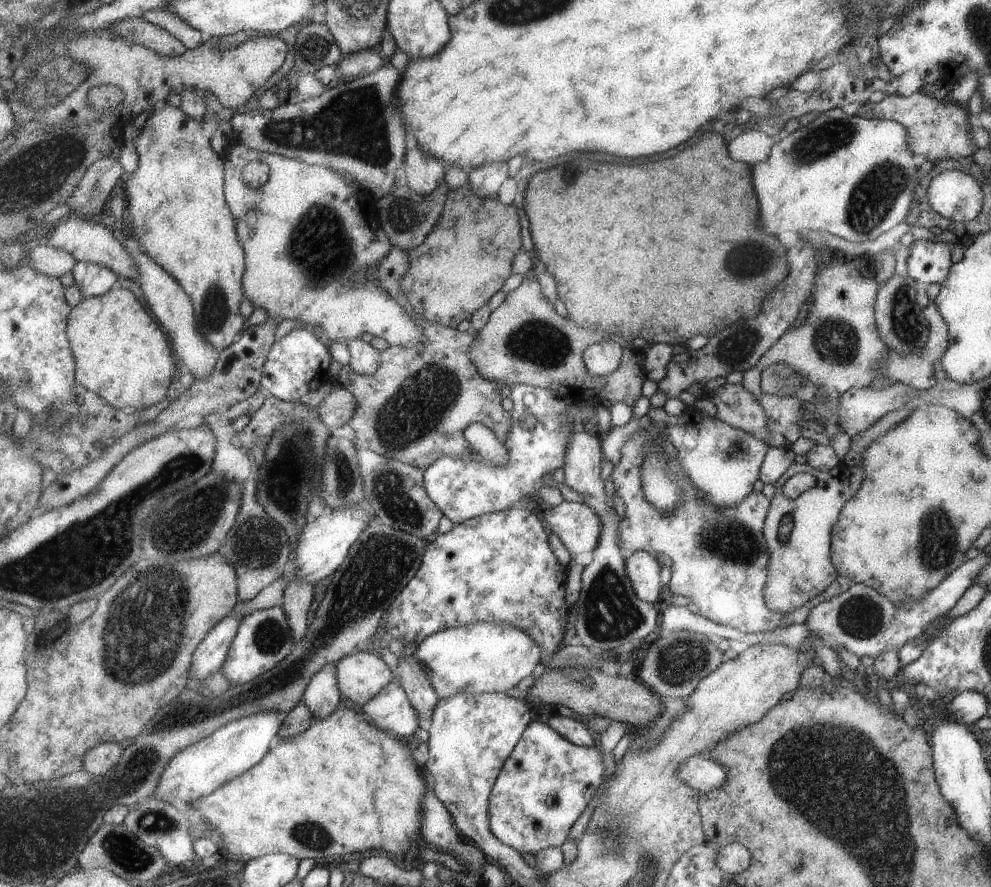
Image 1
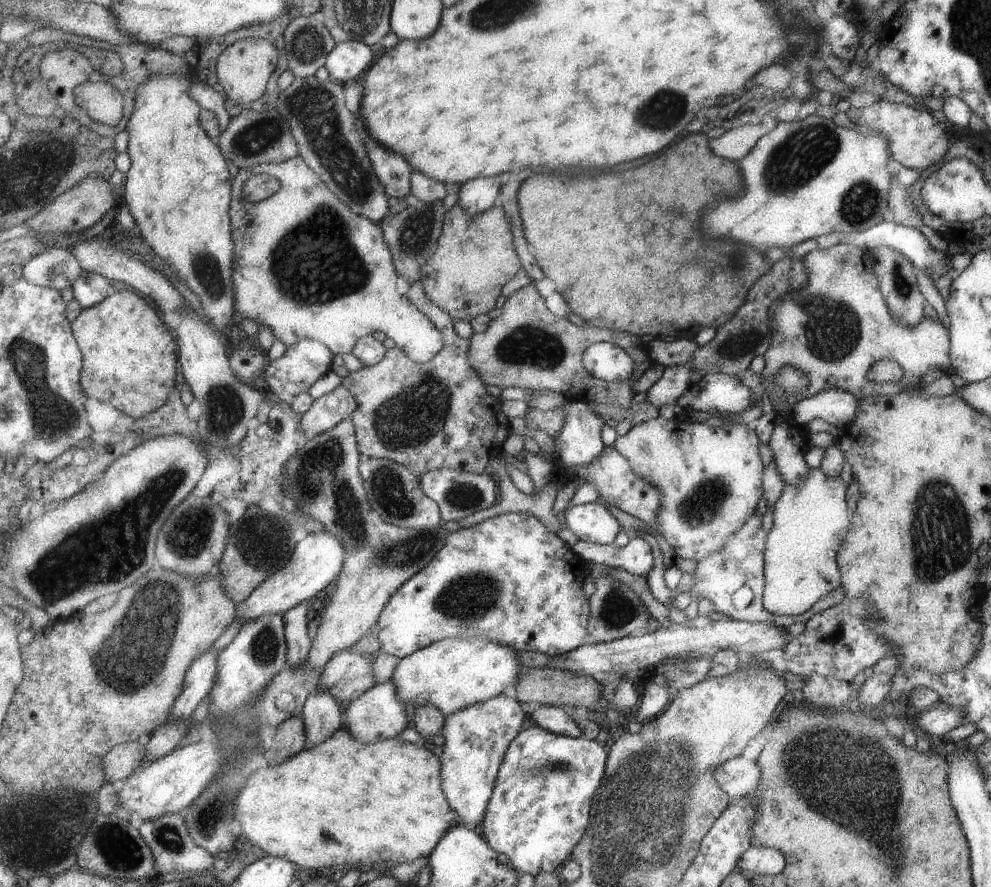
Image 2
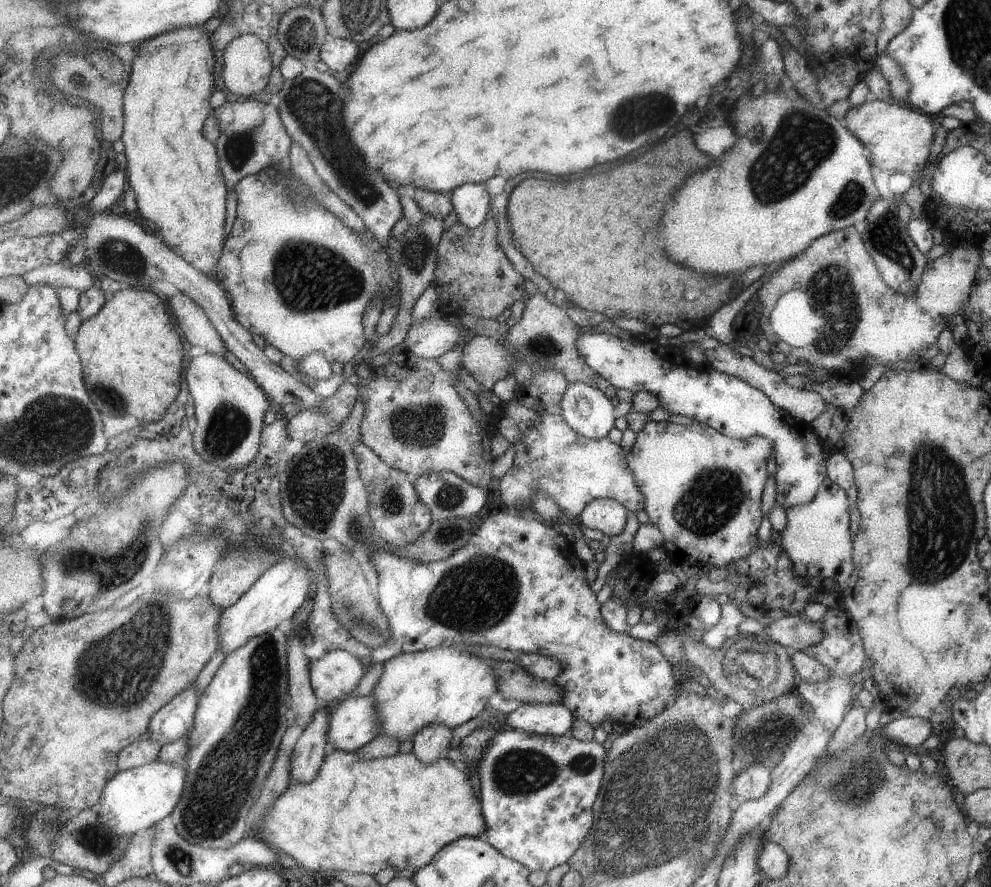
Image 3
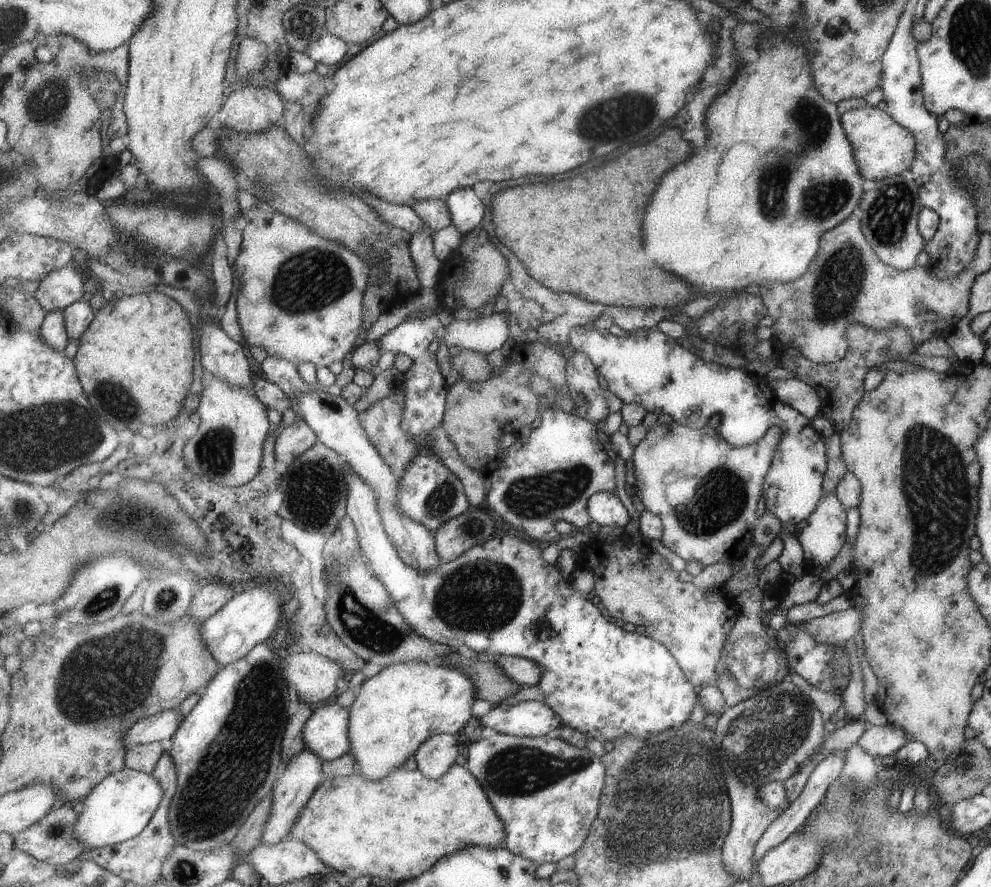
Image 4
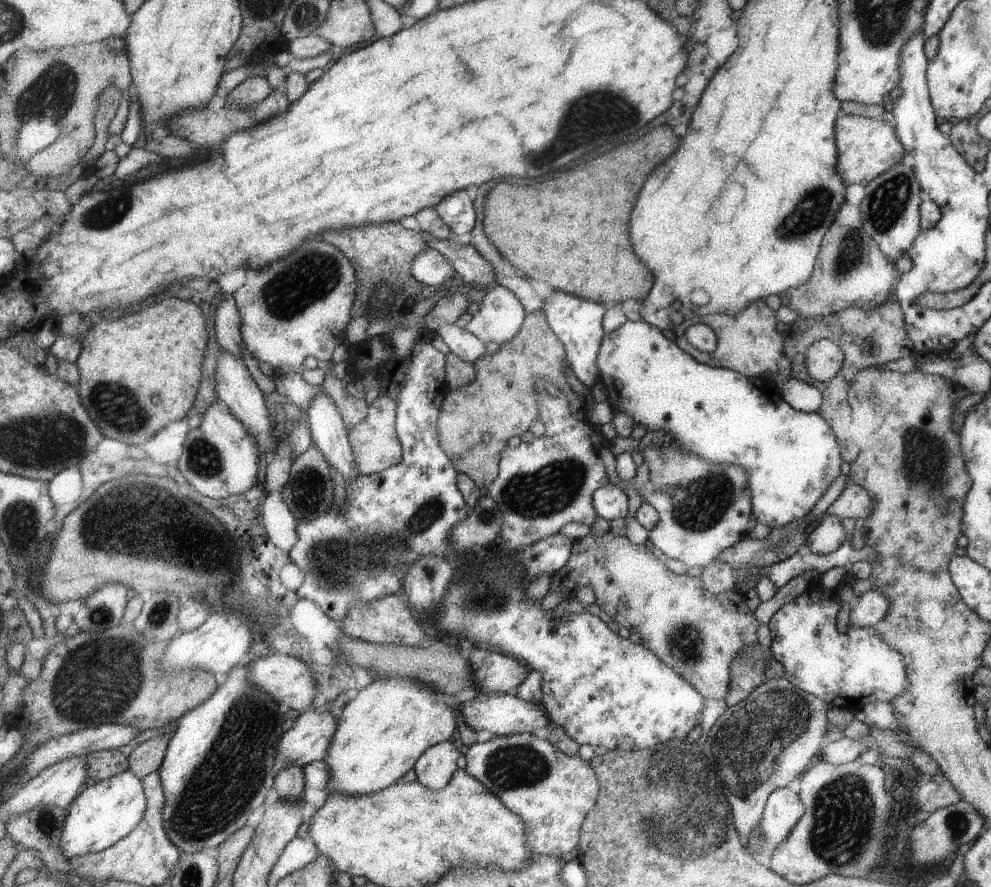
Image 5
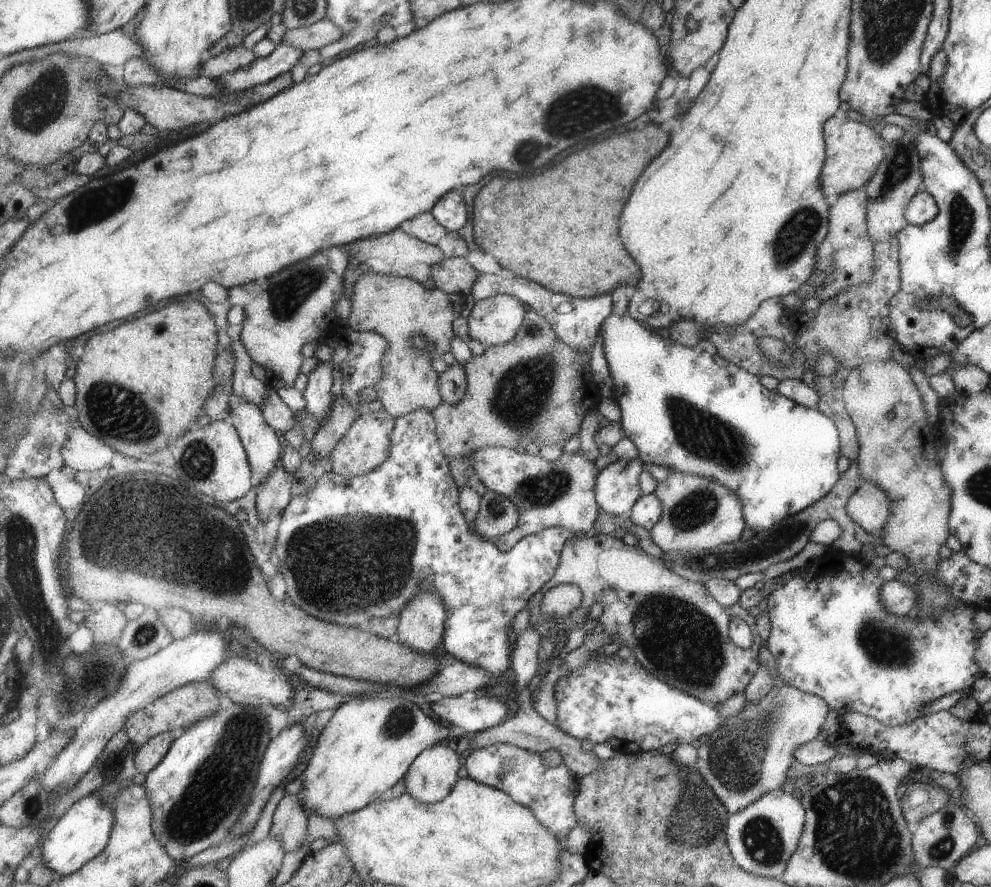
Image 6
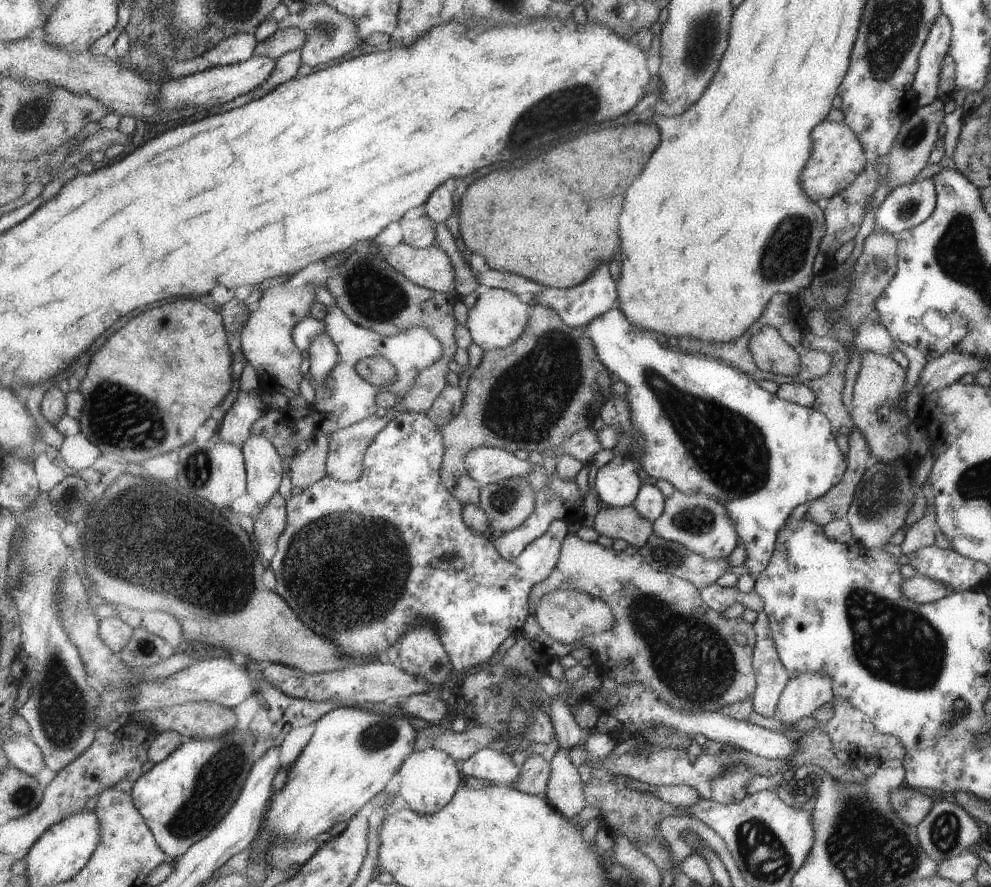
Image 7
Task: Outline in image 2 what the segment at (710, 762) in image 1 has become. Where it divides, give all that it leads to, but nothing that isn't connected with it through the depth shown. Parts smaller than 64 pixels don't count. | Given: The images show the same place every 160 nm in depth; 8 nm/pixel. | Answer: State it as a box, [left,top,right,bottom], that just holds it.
[716,757,760,799]

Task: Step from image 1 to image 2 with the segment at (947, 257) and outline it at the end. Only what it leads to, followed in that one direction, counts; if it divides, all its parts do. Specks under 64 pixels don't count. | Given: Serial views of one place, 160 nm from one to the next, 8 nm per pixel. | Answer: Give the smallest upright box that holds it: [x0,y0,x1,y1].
[785,221,953,302]

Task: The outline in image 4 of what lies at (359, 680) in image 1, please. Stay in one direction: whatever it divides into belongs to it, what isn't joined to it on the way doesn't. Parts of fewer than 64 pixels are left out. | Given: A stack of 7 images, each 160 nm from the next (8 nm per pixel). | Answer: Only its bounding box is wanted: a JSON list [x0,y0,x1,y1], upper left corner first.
[284,649,347,704]

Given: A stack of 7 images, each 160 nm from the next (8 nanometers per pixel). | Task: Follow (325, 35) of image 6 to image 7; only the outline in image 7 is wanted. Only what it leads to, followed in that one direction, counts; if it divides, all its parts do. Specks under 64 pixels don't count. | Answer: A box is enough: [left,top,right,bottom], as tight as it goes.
[254,28,309,61]

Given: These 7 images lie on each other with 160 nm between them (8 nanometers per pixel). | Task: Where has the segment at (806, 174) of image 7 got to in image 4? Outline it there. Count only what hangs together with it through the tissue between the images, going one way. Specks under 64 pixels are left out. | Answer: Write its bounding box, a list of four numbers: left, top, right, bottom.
[842,107,914,180]

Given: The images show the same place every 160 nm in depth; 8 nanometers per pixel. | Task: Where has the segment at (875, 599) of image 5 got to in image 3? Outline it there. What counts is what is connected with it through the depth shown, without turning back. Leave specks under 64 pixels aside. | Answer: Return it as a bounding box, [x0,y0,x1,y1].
[758,615,823,651]

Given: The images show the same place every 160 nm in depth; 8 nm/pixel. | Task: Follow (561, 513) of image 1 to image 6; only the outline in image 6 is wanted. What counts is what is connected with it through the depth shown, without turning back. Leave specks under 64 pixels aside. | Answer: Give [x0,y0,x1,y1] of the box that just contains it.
[596,456,643,516]

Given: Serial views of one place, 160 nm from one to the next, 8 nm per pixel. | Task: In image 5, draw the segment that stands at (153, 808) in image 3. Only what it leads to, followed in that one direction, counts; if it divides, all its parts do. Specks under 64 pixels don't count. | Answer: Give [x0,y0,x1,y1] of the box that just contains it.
[61,769,148,861]

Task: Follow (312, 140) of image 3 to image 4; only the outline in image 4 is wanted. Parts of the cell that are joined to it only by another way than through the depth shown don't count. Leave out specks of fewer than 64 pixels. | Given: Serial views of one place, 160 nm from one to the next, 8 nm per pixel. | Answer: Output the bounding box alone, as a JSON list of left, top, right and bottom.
[276,70,425,235]

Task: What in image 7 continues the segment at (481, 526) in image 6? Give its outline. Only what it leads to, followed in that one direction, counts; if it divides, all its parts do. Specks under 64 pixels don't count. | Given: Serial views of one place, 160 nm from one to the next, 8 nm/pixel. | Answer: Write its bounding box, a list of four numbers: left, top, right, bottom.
[481,478,535,536]

